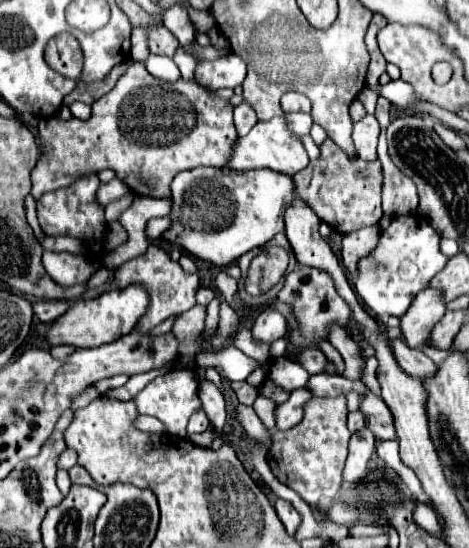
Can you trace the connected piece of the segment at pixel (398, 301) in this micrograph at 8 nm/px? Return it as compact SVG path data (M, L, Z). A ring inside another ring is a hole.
M404 214L392 218L382 230L378 246L360 260L354 288L364 304L378 316L404 316L412 300L424 290L430 280L446 266L448 258L440 252L440 234L420 214Z

